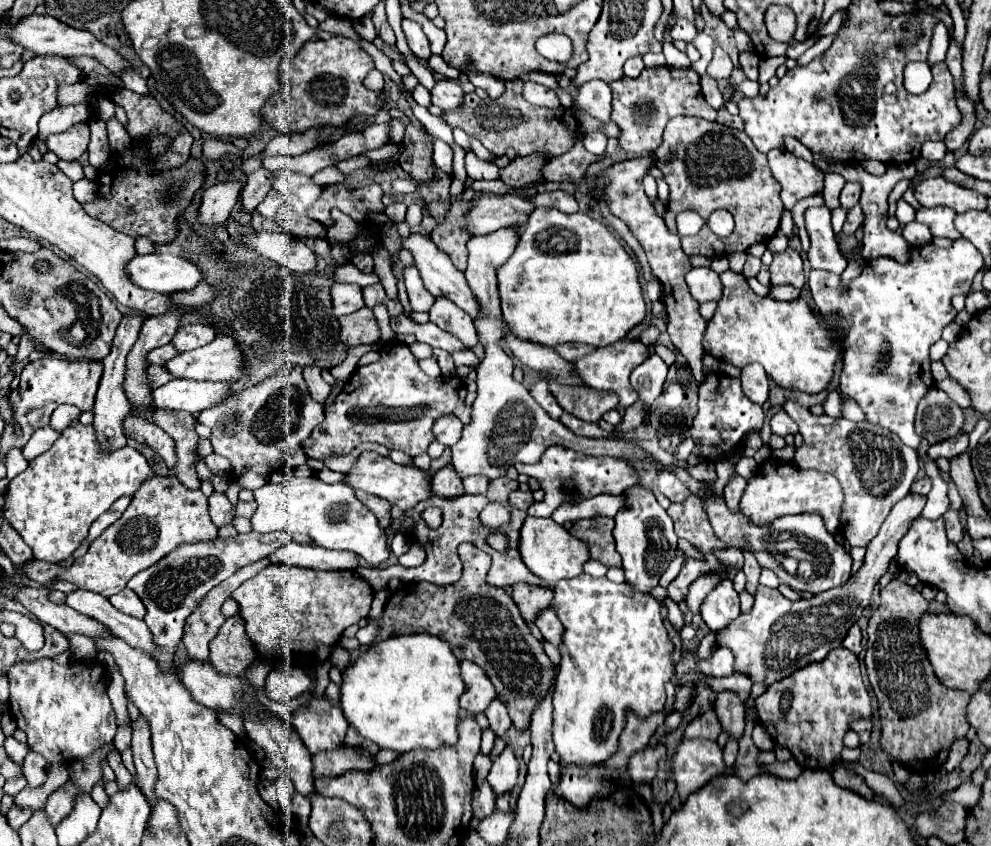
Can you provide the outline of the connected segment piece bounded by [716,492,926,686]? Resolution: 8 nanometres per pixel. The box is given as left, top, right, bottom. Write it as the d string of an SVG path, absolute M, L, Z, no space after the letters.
M910 492L898 500L882 524L878 536L868 544L868 552L862 568L840 588L820 592L812 598L792 602L784 598L776 588L758 586L756 602L748 614L740 614L724 632L716 634L718 646L728 646L736 656L736 672L746 672L752 682L764 682L766 686L790 676L806 664L822 660L832 648L840 646L848 628L862 616L862 610L870 604L876 582L886 572L890 560L896 556L900 536L910 528L926 504L926 496Z

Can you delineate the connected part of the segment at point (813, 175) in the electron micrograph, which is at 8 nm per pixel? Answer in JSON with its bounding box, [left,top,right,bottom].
[768,150,824,210]

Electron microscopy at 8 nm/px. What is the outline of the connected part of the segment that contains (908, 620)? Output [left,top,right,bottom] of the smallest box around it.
[866,580,970,770]

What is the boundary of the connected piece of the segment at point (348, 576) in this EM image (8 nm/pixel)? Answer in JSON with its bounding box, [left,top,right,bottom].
[232,564,374,668]

